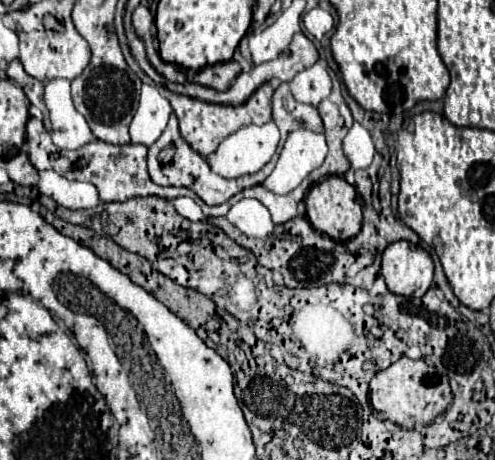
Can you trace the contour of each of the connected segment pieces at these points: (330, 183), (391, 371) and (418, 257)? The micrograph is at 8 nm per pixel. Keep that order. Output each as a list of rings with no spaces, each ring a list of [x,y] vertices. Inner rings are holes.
[[[326,177],[318,185],[312,185],[304,203],[312,227],[320,233],[326,233],[334,241],[346,241],[362,229],[362,199],[356,193],[356,189],[350,183],[346,183],[344,177]]]
[[[400,357],[388,369],[378,371],[370,381],[370,403],[382,419],[388,419],[402,429],[414,429],[414,425],[426,425],[436,419],[452,401],[448,377],[426,365],[424,359]]]
[[[410,241],[390,243],[382,253],[382,275],[392,293],[422,297],[432,283],[432,257]]]

